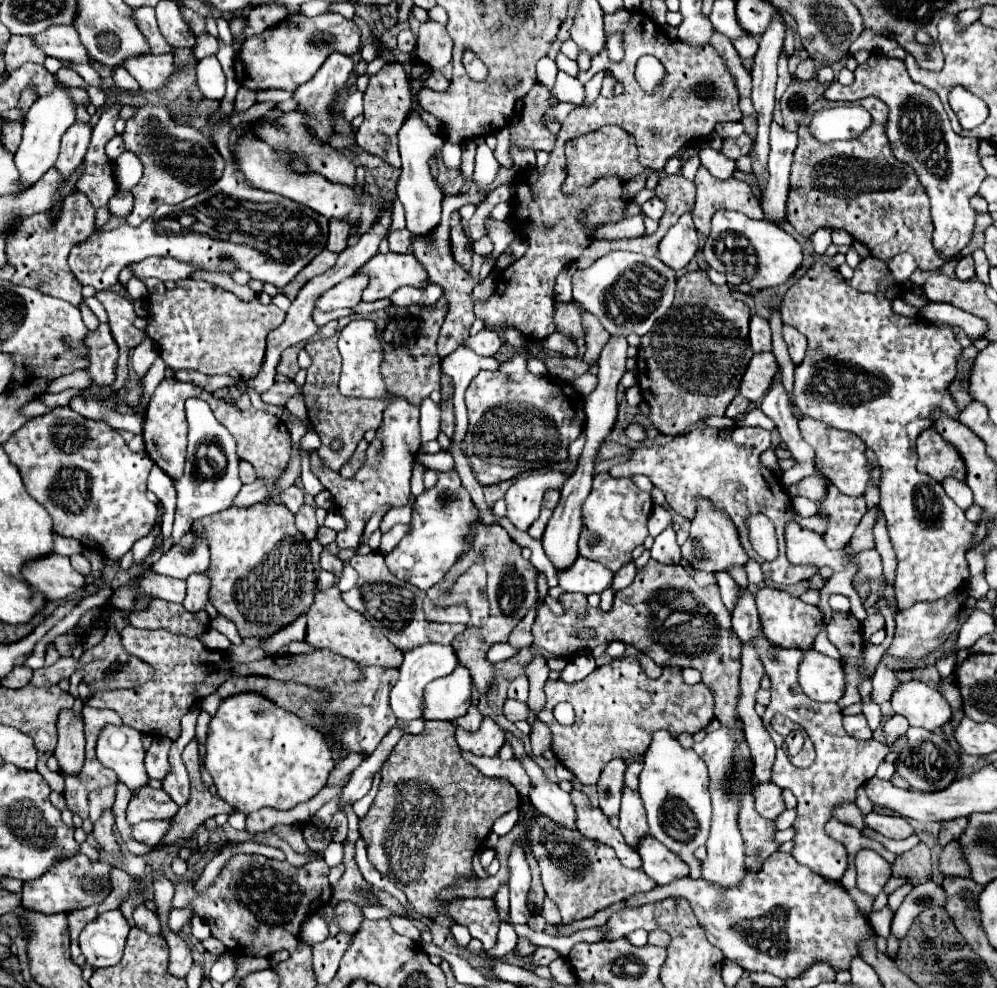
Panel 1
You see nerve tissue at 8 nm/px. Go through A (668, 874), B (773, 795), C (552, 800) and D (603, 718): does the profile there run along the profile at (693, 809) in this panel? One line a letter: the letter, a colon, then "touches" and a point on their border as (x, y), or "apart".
A: touches (671, 851)
B: apart
C: apart
D: touches (656, 731)

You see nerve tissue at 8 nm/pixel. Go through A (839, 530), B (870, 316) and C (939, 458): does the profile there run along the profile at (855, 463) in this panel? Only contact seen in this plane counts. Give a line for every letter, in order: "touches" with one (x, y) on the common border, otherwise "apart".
A: touches (845, 492)
B: touches (837, 428)
C: apart

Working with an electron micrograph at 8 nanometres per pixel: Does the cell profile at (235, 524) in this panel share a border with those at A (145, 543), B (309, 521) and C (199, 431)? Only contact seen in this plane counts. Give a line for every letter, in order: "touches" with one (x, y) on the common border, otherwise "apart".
A: apart
B: touches (299, 530)
C: touches (208, 515)

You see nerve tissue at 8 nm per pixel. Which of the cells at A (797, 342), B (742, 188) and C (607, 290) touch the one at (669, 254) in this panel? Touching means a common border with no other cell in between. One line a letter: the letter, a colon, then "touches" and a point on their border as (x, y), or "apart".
A: apart
B: touches (693, 223)
C: touches (665, 264)

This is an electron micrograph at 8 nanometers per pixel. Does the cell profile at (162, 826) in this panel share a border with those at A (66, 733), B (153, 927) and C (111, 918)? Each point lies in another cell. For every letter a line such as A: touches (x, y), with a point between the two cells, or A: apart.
A: apart
B: apart
C: apart

